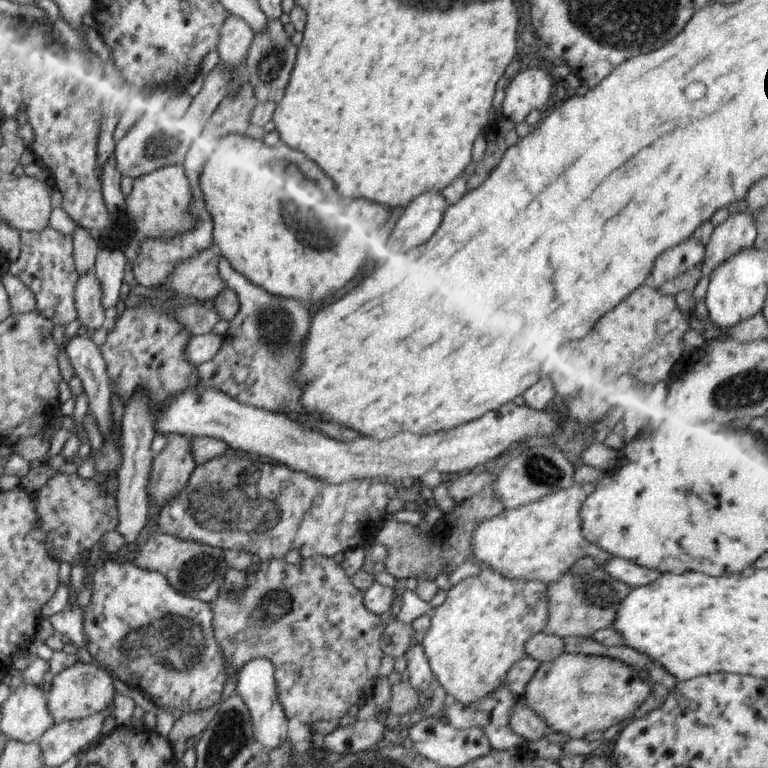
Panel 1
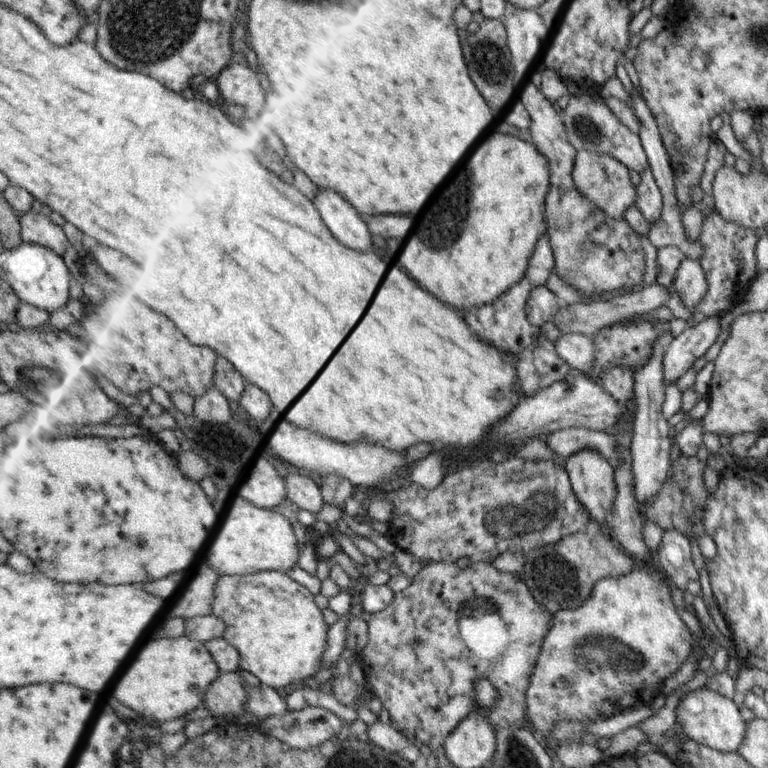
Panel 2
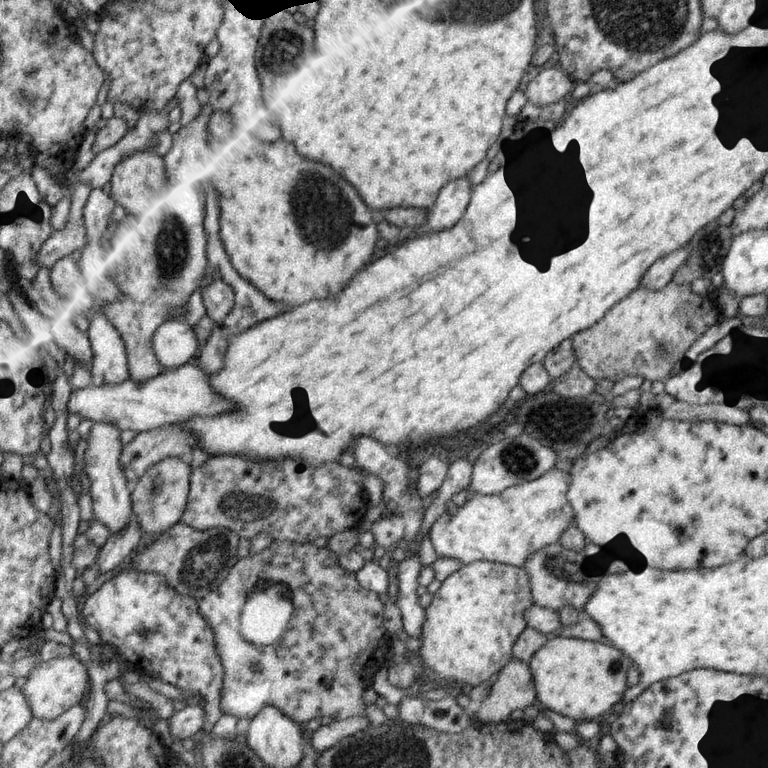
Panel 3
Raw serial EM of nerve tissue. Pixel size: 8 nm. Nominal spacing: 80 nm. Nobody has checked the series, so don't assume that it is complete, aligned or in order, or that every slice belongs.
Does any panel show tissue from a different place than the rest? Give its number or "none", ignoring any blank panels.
none

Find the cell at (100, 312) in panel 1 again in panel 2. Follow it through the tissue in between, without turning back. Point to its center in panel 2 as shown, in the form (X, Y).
(689, 283)

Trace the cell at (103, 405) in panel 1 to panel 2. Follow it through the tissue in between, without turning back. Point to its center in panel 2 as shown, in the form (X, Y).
(688, 346)

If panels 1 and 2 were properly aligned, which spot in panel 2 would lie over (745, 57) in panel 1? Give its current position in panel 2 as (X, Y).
(38, 89)

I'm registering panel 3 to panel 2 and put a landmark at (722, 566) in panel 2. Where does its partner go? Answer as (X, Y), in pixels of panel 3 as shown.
(40, 560)

